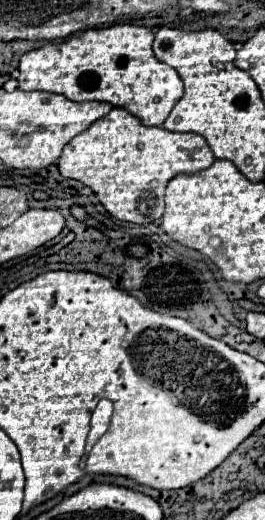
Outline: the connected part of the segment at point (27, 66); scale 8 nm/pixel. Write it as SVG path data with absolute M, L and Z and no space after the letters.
M110 25L102 29L88 29L82 33L82 37L74 35L64 41L52 41L46 43L40 49L28 51L20 59L20 79L18 87L22 91L48 91L64 95L70 101L102 101L110 103L112 107L122 107L134 117L140 117L144 125L162 125L162 121L170 115L172 107L182 99L184 85L178 77L176 69L172 69L166 63L156 61L152 53L152 41L154 31L142 25Z

